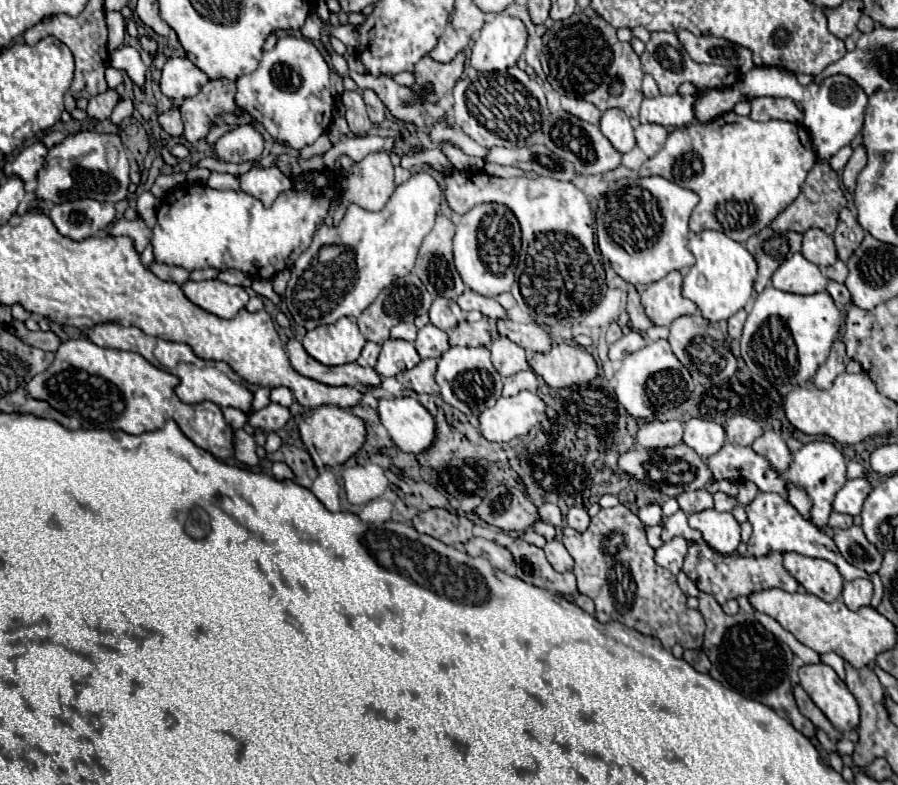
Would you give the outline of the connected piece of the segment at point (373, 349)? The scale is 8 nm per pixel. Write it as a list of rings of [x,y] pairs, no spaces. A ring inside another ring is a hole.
[[[366,342],[360,358],[356,360],[360,366],[376,366],[376,360],[378,360],[378,354],[380,354],[380,344],[376,342]]]

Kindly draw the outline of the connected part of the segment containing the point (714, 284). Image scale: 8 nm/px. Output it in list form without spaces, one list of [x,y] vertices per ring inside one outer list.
[[[704,230],[700,234],[692,234],[688,248],[696,258],[696,264],[684,276],[682,294],[700,308],[706,320],[710,322],[728,320],[732,314],[744,308],[752,296],[752,284],[758,268],[752,254],[742,244],[734,242],[732,238],[716,230]]]

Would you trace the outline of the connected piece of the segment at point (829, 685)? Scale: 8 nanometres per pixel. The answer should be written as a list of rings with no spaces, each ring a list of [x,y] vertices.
[[[804,664],[798,670],[800,686],[812,702],[824,712],[836,730],[842,734],[854,730],[860,722],[858,702],[846,682],[826,664]]]

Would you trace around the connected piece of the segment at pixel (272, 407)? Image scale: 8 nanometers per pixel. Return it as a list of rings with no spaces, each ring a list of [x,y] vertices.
[[[270,402],[264,410],[256,410],[252,416],[250,416],[250,424],[254,428],[262,428],[262,430],[268,430],[268,432],[276,432],[280,428],[284,428],[284,424],[290,420],[290,412],[288,408],[276,404],[276,402]]]

